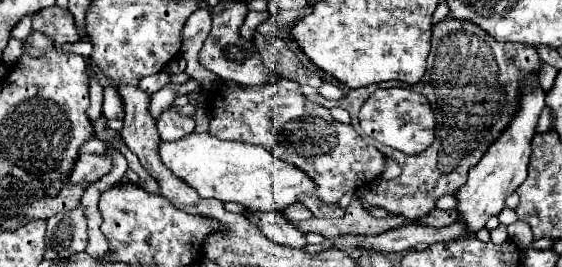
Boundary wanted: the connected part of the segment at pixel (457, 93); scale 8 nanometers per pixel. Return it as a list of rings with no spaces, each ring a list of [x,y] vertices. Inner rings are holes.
[[[445,17],[441,23],[433,25],[431,55],[417,89],[429,99],[437,113],[437,137],[423,153],[403,155],[401,151],[364,136],[368,145],[393,157],[403,173],[393,181],[367,183],[357,191],[359,199],[387,209],[393,217],[405,217],[411,223],[429,215],[441,195],[455,193],[465,185],[467,171],[477,165],[487,147],[513,119],[517,111],[517,87],[527,73],[537,71],[539,67],[541,59],[535,47],[523,47],[523,43],[499,43],[483,29],[475,27],[475,23]]]

